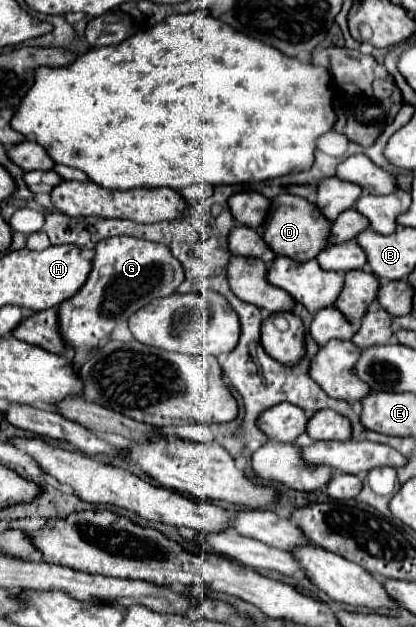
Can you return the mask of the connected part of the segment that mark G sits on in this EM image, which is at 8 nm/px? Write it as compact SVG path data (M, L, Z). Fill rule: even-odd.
M110 237L96 245L94 269L86 285L68 301L60 305L60 331L64 341L76 351L74 365L80 367L84 357L100 345L116 325L126 323L132 313L148 305L158 297L166 297L176 291L184 281L180 263L172 257L170 249L160 243L152 243L138 237Z

